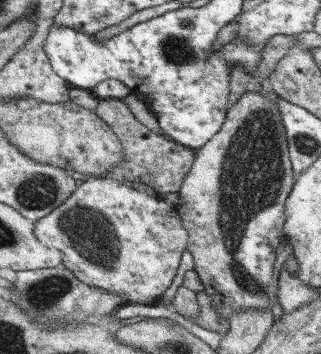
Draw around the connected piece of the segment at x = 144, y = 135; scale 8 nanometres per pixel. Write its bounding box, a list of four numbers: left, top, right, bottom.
[94,100,194,198]

